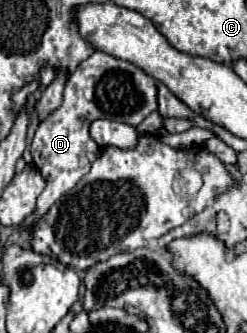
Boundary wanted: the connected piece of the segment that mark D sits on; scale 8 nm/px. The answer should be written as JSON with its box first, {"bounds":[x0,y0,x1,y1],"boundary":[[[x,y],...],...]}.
{"bounds":[22,50,156,230],"boundary":[[[96,50],[88,60],[80,62],[74,74],[68,76],[64,88],[64,102],[62,106],[46,118],[32,140],[32,158],[34,166],[46,180],[44,192],[38,196],[36,210],[22,222],[22,228],[30,230],[32,224],[48,212],[48,208],[68,190],[76,186],[76,182],[88,174],[90,164],[98,158],[100,146],[90,136],[90,124],[94,120],[114,120],[114,122],[128,122],[138,126],[152,110],[156,102],[156,80],[144,74],[138,66],[128,60],[112,58],[106,52]]]}

